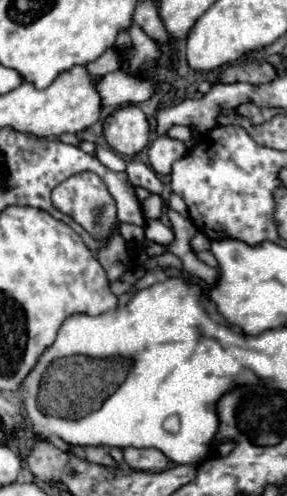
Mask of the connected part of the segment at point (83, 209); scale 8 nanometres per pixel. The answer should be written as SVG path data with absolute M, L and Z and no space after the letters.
M79 172L71 178L67 178L65 182L61 182L53 194L51 194L53 206L57 210L61 210L63 214L69 214L75 222L79 222L89 234L97 236L97 238L107 238L109 230L117 224L115 218L115 204L113 198L109 194L109 190L105 188L103 180L95 174L95 172Z

